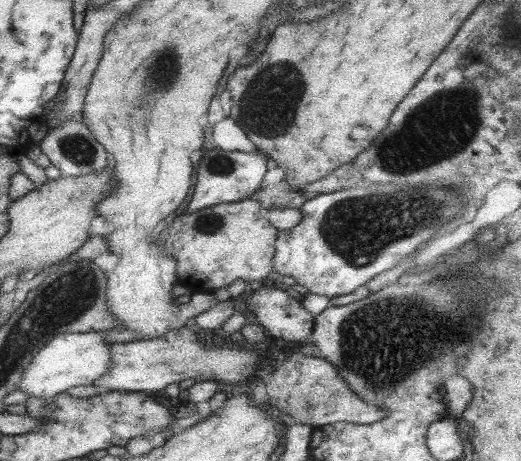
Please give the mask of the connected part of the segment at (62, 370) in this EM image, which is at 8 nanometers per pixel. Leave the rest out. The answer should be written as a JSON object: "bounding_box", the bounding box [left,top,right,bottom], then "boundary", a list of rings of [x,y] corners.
{"bounding_box":[18,331,110,399],"boundary":[[[90,331],[89,333],[62,333],[50,339],[24,368],[20,376],[18,391],[24,391],[28,398],[54,399],[58,393],[64,393],[69,387],[76,385],[92,385],[108,368],[110,357],[107,345],[102,341],[104,333]]]}

